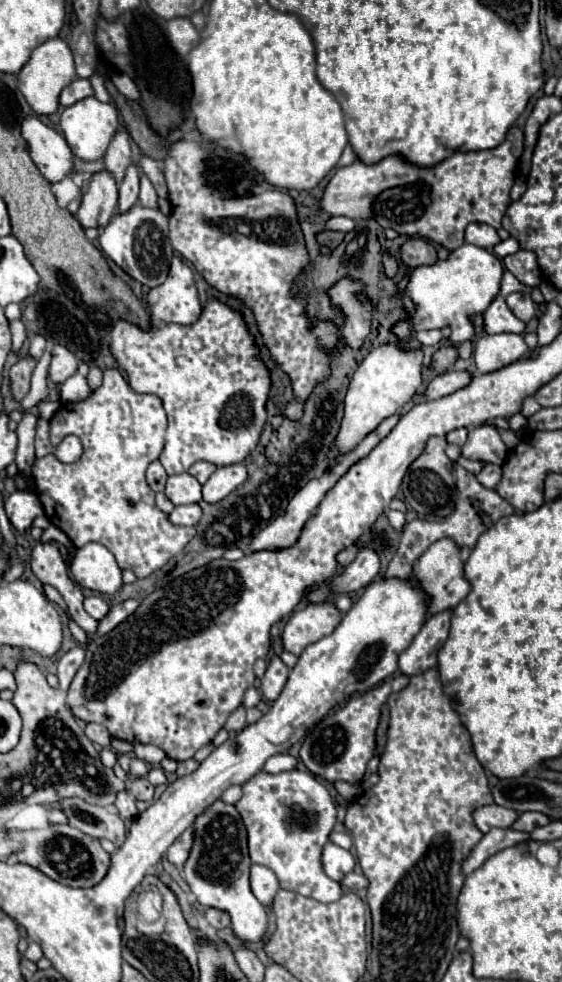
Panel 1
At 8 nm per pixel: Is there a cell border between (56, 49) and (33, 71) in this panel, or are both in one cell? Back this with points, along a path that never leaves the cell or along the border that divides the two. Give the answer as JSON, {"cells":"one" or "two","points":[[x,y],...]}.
{"cells":"one","points":[[39,52]]}

